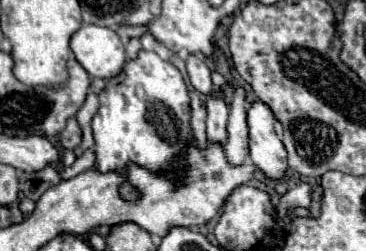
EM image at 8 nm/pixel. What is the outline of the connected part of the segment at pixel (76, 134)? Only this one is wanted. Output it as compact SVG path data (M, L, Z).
M70 117L64 131L60 133L60 143L64 149L74 149L80 145L80 141L82 141L82 129L80 129L78 121L74 117Z

